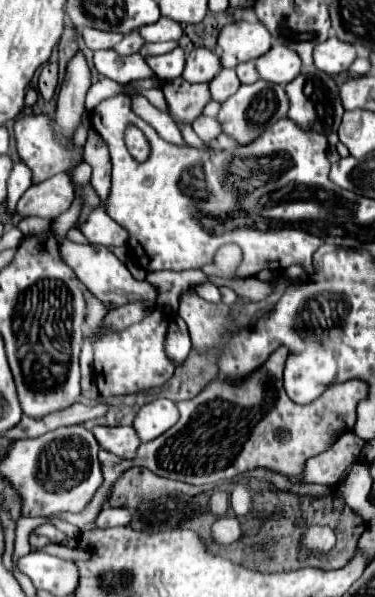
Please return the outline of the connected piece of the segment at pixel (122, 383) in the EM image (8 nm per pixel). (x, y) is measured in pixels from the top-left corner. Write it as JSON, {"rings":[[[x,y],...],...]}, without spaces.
{"rings":[[[153,310],[141,322],[125,328],[123,332],[109,332],[95,342],[95,372],[103,380],[99,386],[101,396],[125,396],[135,394],[137,390],[163,386],[175,372],[173,362],[165,356],[165,334],[167,334],[167,318]]]}

